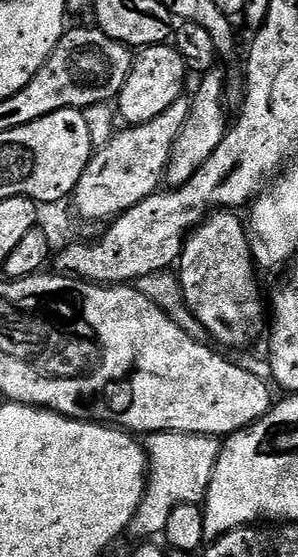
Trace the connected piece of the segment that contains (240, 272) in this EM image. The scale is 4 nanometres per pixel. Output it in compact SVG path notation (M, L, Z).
M217 209L208 214L184 242L184 250L180 252L178 262L178 276L180 290L184 292L184 302L190 311L196 315L198 323L203 327L205 334L221 350L244 349L260 333L260 324L265 324L266 309L260 306L260 285L256 282L258 266L252 256L252 242L249 230L236 218L235 212L227 209Z

